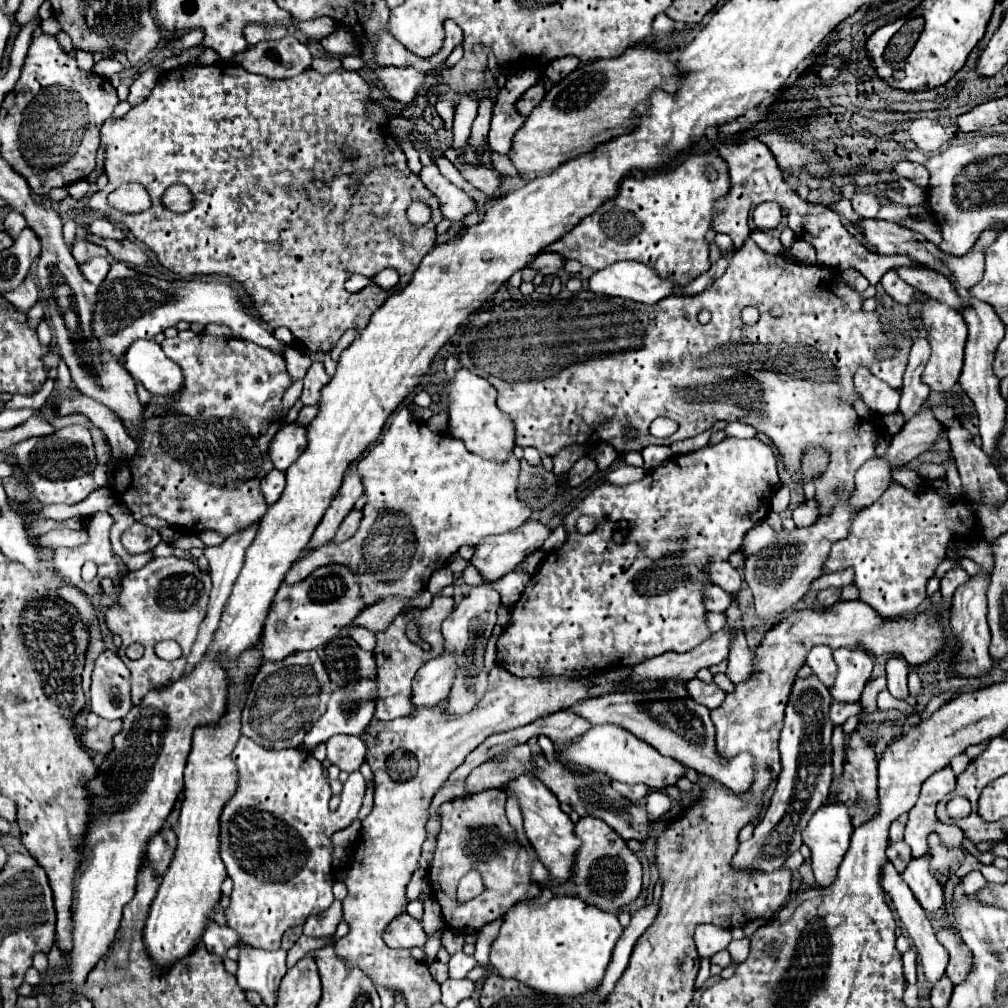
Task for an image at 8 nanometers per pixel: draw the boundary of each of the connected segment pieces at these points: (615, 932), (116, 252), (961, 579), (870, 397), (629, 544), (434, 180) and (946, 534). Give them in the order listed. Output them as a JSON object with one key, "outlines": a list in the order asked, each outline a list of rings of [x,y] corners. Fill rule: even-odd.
{"outlines":[[[[570,895],[552,897],[546,905],[518,903],[504,915],[502,929],[492,943],[490,963],[498,975],[518,979],[540,993],[560,999],[582,997],[600,987],[622,931],[624,927],[614,913],[600,911]]],[[[88,233],[86,239],[92,241],[92,243],[98,243],[98,245],[104,245],[104,247],[108,249],[108,253],[110,253],[116,261],[130,263],[130,265],[144,265],[144,263],[150,261],[148,255],[146,255],[136,243],[132,243],[130,239],[124,239],[124,241],[108,239],[108,241],[104,241],[104,239],[98,239],[98,237],[90,235],[90,233]]],[[[960,567],[950,569],[950,571],[944,575],[942,585],[940,585],[942,599],[944,599],[944,601],[950,601],[950,599],[952,599],[952,595],[954,595],[954,591],[956,591],[960,585],[964,585],[968,579],[970,579],[970,577],[968,577],[968,575],[966,575],[966,571],[962,571]]],[[[858,369],[854,375],[854,385],[856,391],[864,397],[866,405],[874,413],[896,413],[898,411],[898,401],[900,401],[900,391],[890,389],[884,381],[876,379],[868,369]]],[[[724,439],[714,447],[702,447],[694,453],[686,453],[686,455],[676,455],[672,457],[666,465],[658,467],[658,469],[650,469],[646,479],[630,483],[630,485],[610,485],[604,483],[600,487],[596,487],[588,497],[584,497],[564,519],[564,529],[566,529],[566,543],[556,549],[554,553],[550,551],[542,565],[538,567],[538,571],[530,577],[520,601],[512,607],[510,615],[512,615],[512,623],[504,629],[504,633],[498,637],[496,641],[496,663],[500,667],[504,667],[506,671],[514,673],[516,677],[586,677],[592,675],[600,669],[614,669],[614,667],[634,667],[646,659],[652,659],[656,655],[662,655],[666,651],[676,651],[676,653],[684,653],[694,649],[696,645],[700,645],[704,639],[710,637],[710,629],[706,625],[706,609],[704,609],[704,593],[706,589],[712,585],[710,577],[708,577],[708,565],[714,557],[718,559],[728,559],[732,553],[740,551],[744,545],[744,535],[754,529],[758,523],[762,523],[768,515],[768,507],[770,507],[770,499],[772,493],[778,489],[780,485],[780,477],[778,477],[778,469],[776,469],[776,455],[772,451],[770,445],[762,443],[760,439]],[[588,515],[594,517],[598,523],[598,527],[588,533],[588,535],[580,535],[576,531],[576,519]]],[[[434,163],[428,165],[428,167],[422,167],[420,179],[422,179],[422,183],[438,197],[442,215],[444,215],[448,221],[452,221],[452,223],[464,221],[464,217],[476,209],[476,201],[474,201],[464,189],[456,187],[454,183],[450,183],[450,181],[438,171],[438,167],[436,167]]],[[[896,481],[874,501],[872,505],[852,511],[850,533],[846,539],[832,543],[828,561],[824,563],[824,573],[842,571],[846,567],[854,569],[854,585],[858,587],[860,601],[870,605],[882,619],[900,619],[916,613],[920,603],[926,599],[926,583],[934,575],[936,567],[946,559],[948,547],[956,541],[976,541],[978,539],[978,517],[976,511],[984,503],[980,499],[962,499],[952,495],[940,495],[934,489],[912,491]]]]}

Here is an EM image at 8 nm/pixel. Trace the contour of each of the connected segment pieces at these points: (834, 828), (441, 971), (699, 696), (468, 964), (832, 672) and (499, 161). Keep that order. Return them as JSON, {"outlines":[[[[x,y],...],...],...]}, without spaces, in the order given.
{"outlines":[[[[844,803],[822,805],[810,819],[808,827],[802,831],[802,841],[812,851],[812,869],[814,869],[816,883],[820,887],[828,887],[836,879],[838,867],[850,845],[850,835],[852,835],[852,817],[848,813],[848,805],[844,805]]],[[[434,961],[434,963],[430,963],[429,971],[432,977],[438,981],[438,983],[442,983],[444,979],[448,979],[448,967],[446,967],[444,963],[440,963],[440,961]]],[[[692,679],[688,681],[686,685],[688,689],[688,695],[694,697],[698,703],[704,703],[708,709],[716,709],[722,705],[722,701],[726,699],[726,691],[722,691],[714,681],[712,683],[706,683],[702,679]]],[[[458,951],[450,957],[448,967],[450,967],[452,979],[464,979],[476,967],[476,959],[474,959],[474,955],[466,955],[464,951]]],[[[816,645],[808,651],[806,663],[812,667],[812,671],[820,677],[820,681],[830,687],[836,679],[836,665],[832,659],[832,649],[824,647],[824,645]]],[[[492,155],[492,163],[494,163],[494,171],[514,179],[516,177],[516,169],[512,167],[512,163],[508,161],[508,155]]]]}

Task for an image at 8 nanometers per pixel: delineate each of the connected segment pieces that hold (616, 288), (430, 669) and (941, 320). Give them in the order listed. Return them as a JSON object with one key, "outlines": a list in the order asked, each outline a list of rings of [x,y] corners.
{"outlines":[[[[620,261],[596,271],[588,279],[588,289],[598,295],[632,299],[640,303],[656,303],[674,295],[676,283],[660,279],[650,267],[636,261]]],[[[440,653],[426,661],[412,683],[414,709],[422,705],[436,705],[450,693],[452,677],[456,675],[456,653]]],[[[928,301],[922,309],[922,321],[924,321],[924,327],[928,329],[928,341],[932,345],[932,355],[926,363],[926,369],[922,373],[922,381],[932,389],[932,391],[952,391],[952,387],[958,383],[958,377],[962,373],[962,361],[964,361],[964,345],[966,345],[966,337],[968,337],[968,331],[966,331],[966,325],[964,325],[964,319],[962,315],[940,303],[940,301]]]]}

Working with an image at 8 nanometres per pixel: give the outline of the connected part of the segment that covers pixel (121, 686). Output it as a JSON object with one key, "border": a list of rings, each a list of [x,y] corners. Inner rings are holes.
{"border":[[[104,649],[94,659],[90,709],[104,719],[122,719],[132,707],[130,673],[120,657]]]}

